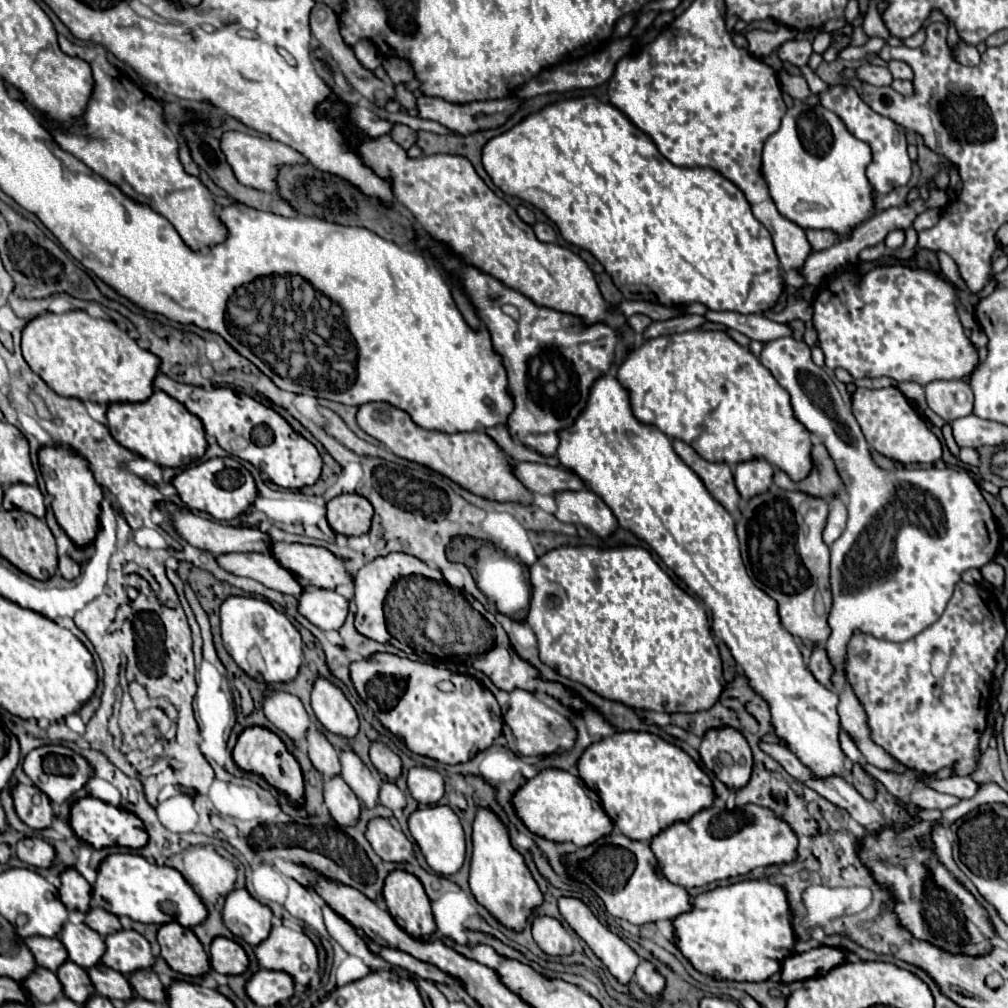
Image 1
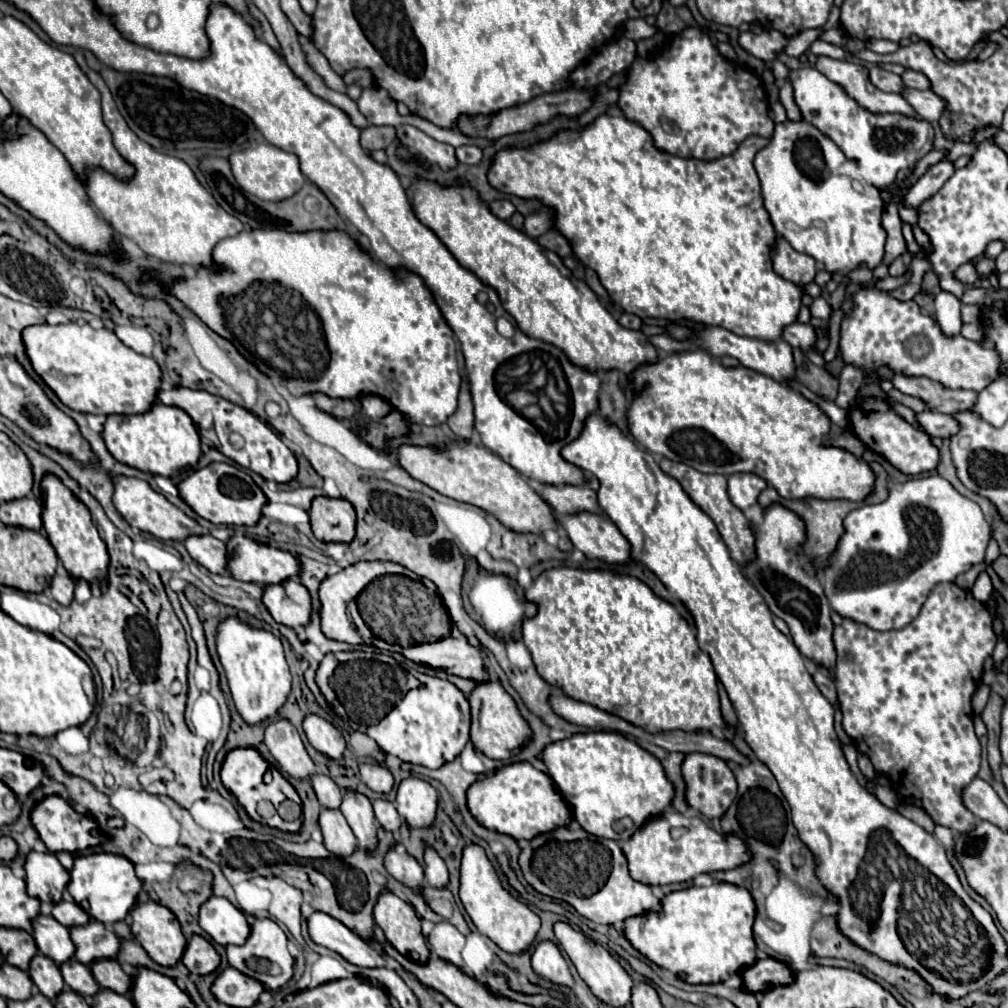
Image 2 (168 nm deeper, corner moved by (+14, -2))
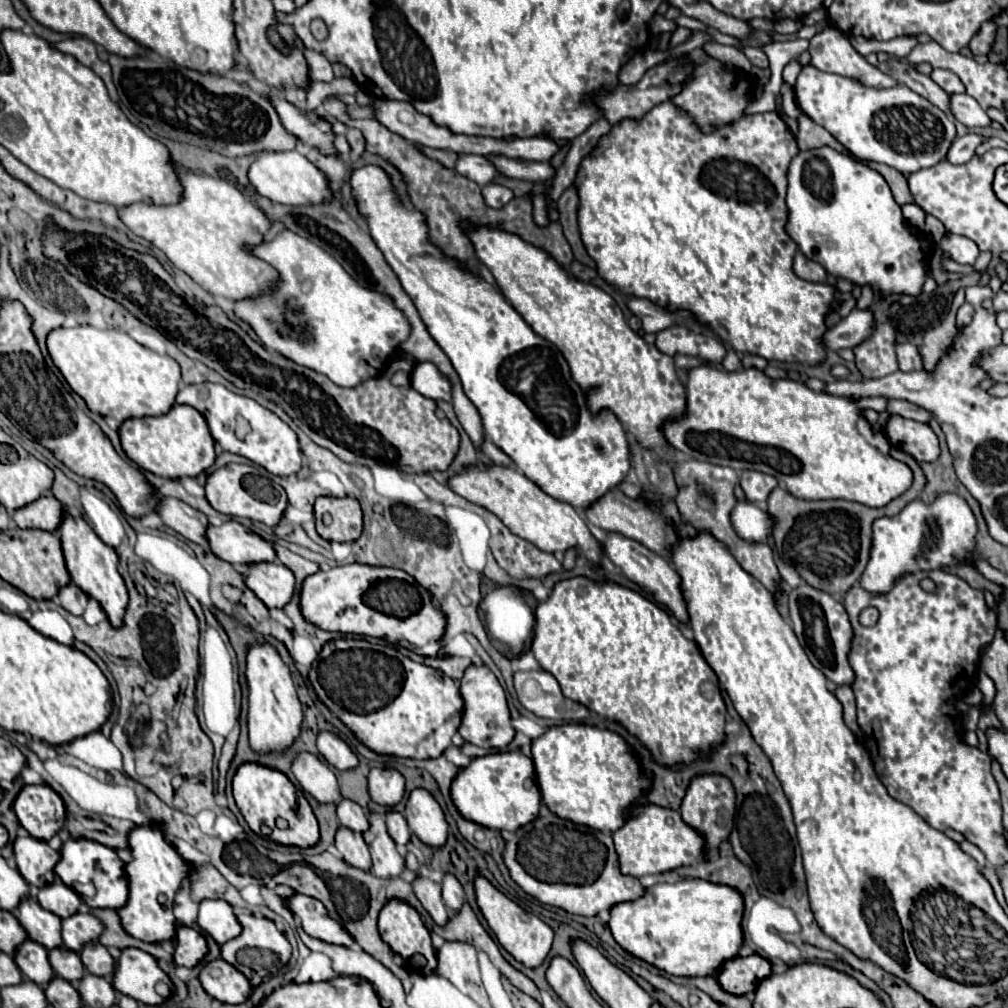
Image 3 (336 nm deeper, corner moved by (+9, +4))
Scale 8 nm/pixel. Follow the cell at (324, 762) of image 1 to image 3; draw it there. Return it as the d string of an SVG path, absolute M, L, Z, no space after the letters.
M341 799L337 803L337 817L339 817L343 827L347 827L355 833L365 833L365 829L369 829L369 819L367 819L363 807L359 807L353 801Z

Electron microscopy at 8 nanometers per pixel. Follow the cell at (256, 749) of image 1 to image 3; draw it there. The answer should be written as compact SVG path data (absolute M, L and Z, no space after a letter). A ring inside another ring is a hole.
M243 763L233 777L233 797L247 825L257 835L263 835L261 827L269 827L271 829L269 841L301 849L313 847L319 841L319 825L311 811L311 805L281 771L261 767L257 763ZM279 819L283 819L285 825L279 825L277 823Z

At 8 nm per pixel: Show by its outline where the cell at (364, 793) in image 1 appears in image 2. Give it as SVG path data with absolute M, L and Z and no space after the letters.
M342 789L340 811L344 813L350 829L354 831L360 847L374 847L378 827L376 827L372 803L368 801L368 797L354 789Z

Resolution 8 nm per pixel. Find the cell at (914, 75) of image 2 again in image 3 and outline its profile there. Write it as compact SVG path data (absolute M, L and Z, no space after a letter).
M933 69L933 73L931 73L931 79L941 87L941 89L945 89L947 93L965 93L965 85L961 83L961 79L955 75L955 73L951 73L951 71L947 71L947 69Z

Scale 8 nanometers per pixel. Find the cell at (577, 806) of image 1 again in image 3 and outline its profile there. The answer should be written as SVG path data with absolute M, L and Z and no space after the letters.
M521 751L489 753L485 757L475 757L465 769L455 775L451 783L451 799L459 813L477 825L499 831L517 831L521 825L527 825L537 817L541 805L533 761Z

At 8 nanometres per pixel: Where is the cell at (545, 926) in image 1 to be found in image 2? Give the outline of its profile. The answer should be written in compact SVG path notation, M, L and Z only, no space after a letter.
M540 941L540 943L534 945L534 949L532 949L532 967L538 975L542 975L542 977L546 977L554 983L568 985L568 987L574 985L574 979L568 971L566 959L562 957L558 945L552 943L552 941Z

